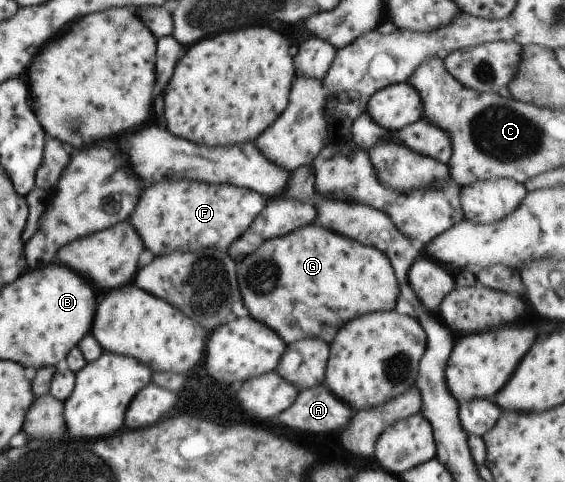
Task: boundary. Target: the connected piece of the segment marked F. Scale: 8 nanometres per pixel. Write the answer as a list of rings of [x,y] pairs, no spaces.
[[[195,181],[157,183],[143,191],[129,223],[135,227],[145,249],[155,257],[175,251],[197,251],[203,247],[227,249],[266,205],[265,197],[245,187]]]

